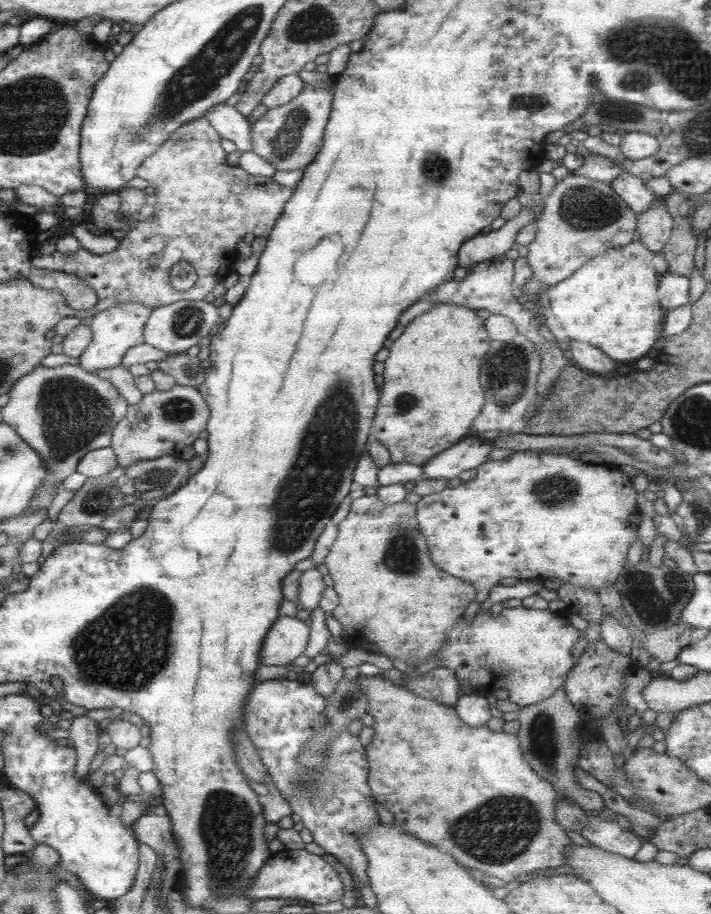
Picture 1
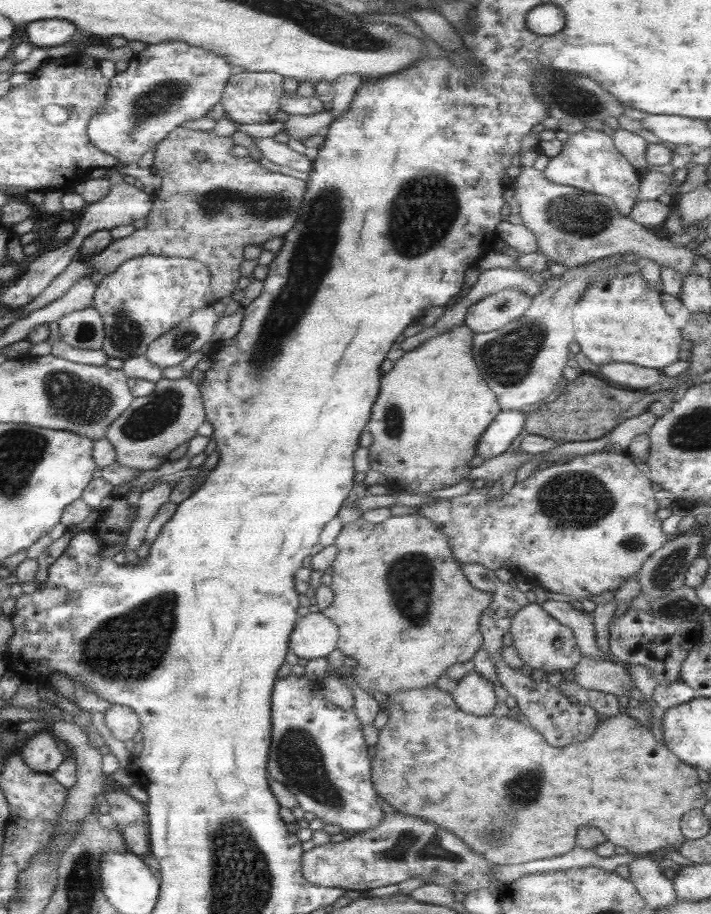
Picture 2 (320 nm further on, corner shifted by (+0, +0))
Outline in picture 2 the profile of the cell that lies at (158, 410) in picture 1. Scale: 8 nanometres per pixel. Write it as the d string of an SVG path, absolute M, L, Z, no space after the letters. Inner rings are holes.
M187 377L161 378L154 382L153 388L147 396L131 399L129 406L103 430L101 438L112 444L114 462L119 466L144 471L161 465L171 450L193 438L205 422L199 387Z

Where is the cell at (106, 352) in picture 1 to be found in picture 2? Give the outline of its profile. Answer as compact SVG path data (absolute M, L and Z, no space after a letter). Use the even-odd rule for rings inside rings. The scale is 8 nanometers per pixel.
M141 255L124 260L113 272L103 275L96 285L91 306L103 321L104 337L101 350L108 358L125 359L143 355L147 345L164 332L175 328L194 310L213 306L219 299L211 296L208 268L198 260L176 256Z

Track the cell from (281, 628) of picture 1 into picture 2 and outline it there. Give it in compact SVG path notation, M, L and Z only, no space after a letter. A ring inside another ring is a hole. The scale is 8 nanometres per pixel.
M321 612L308 613L296 620L289 633L289 650L299 659L327 657L337 643L336 624Z

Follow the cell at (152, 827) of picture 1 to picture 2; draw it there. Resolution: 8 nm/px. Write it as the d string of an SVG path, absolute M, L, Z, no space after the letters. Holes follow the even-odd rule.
M105 791L100 800L107 802L108 814L118 829L139 819L145 819L145 806L125 792Z

